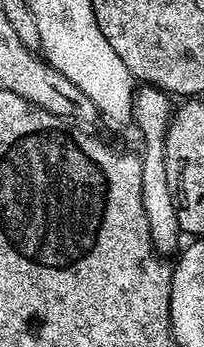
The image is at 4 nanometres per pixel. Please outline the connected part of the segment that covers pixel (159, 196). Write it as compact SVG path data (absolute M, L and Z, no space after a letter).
M141 85L133 92L133 123L141 134L142 145L145 146L139 151L143 177L143 211L147 213L147 229L151 229L153 247L162 257L172 256L183 239L179 217L175 213L175 201L171 201L171 189L167 189L165 138L169 120L173 118L175 110L174 104L171 105L169 102L171 102L170 96L160 91L158 87Z

